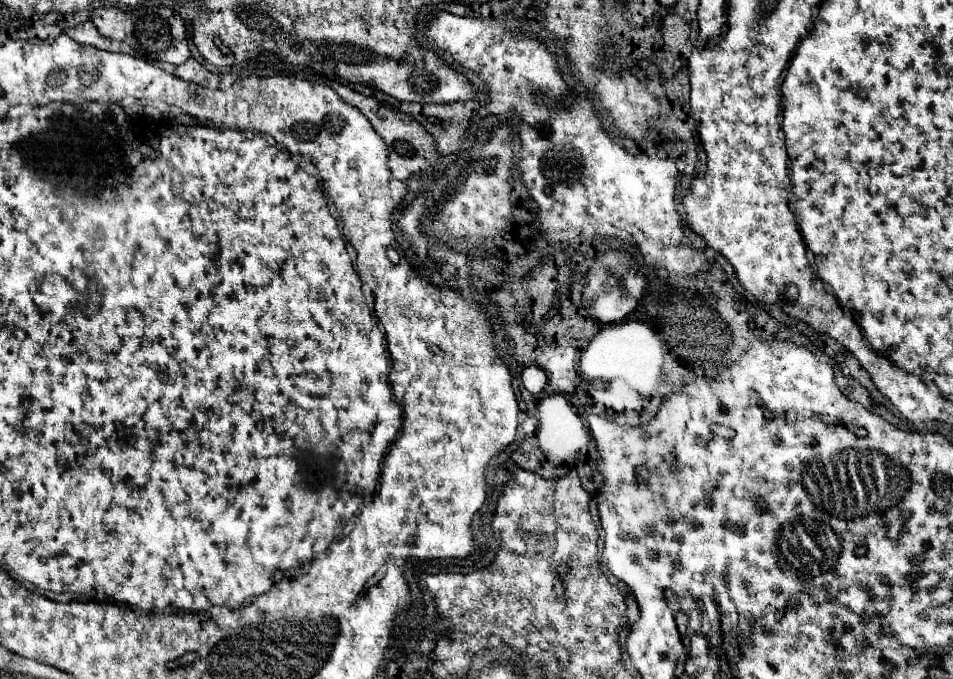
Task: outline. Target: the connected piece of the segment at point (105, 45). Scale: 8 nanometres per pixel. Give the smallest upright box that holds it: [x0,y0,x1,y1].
[64,21,126,51]

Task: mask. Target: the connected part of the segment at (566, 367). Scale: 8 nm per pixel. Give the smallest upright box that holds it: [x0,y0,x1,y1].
[536,347,580,393]

